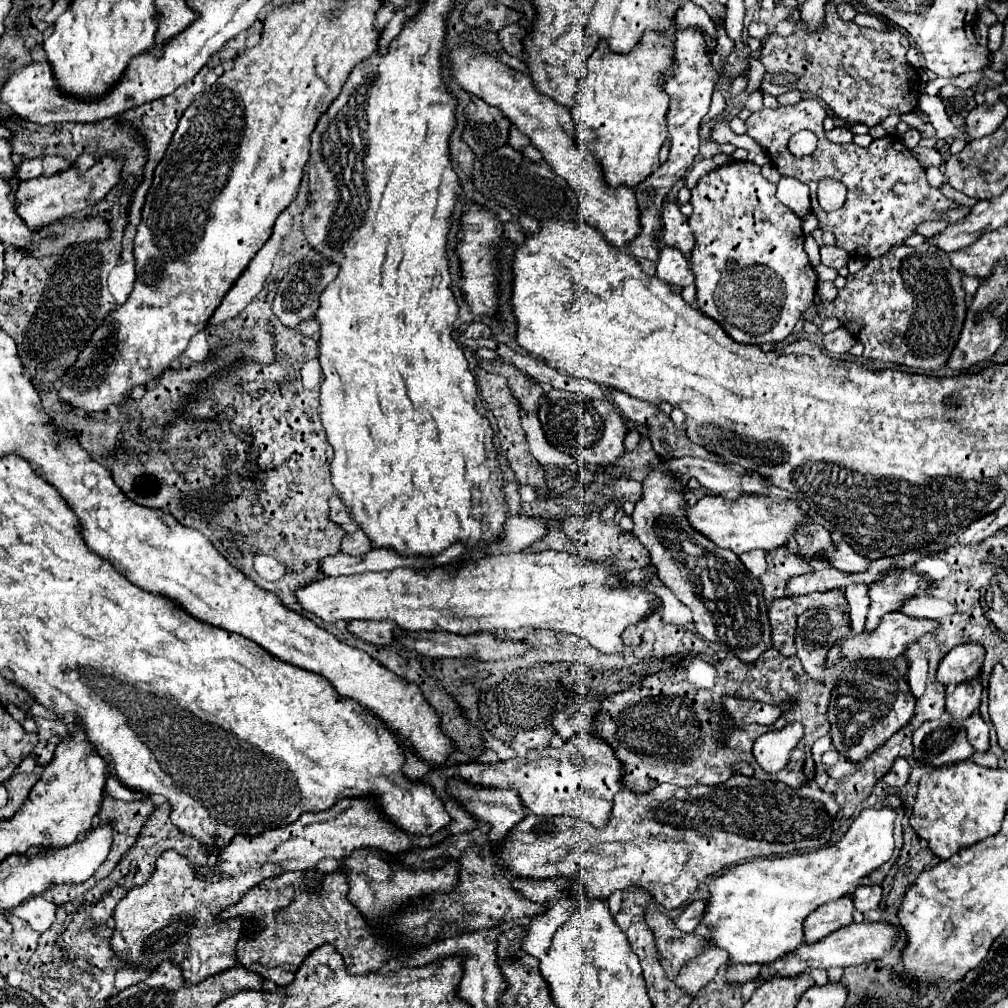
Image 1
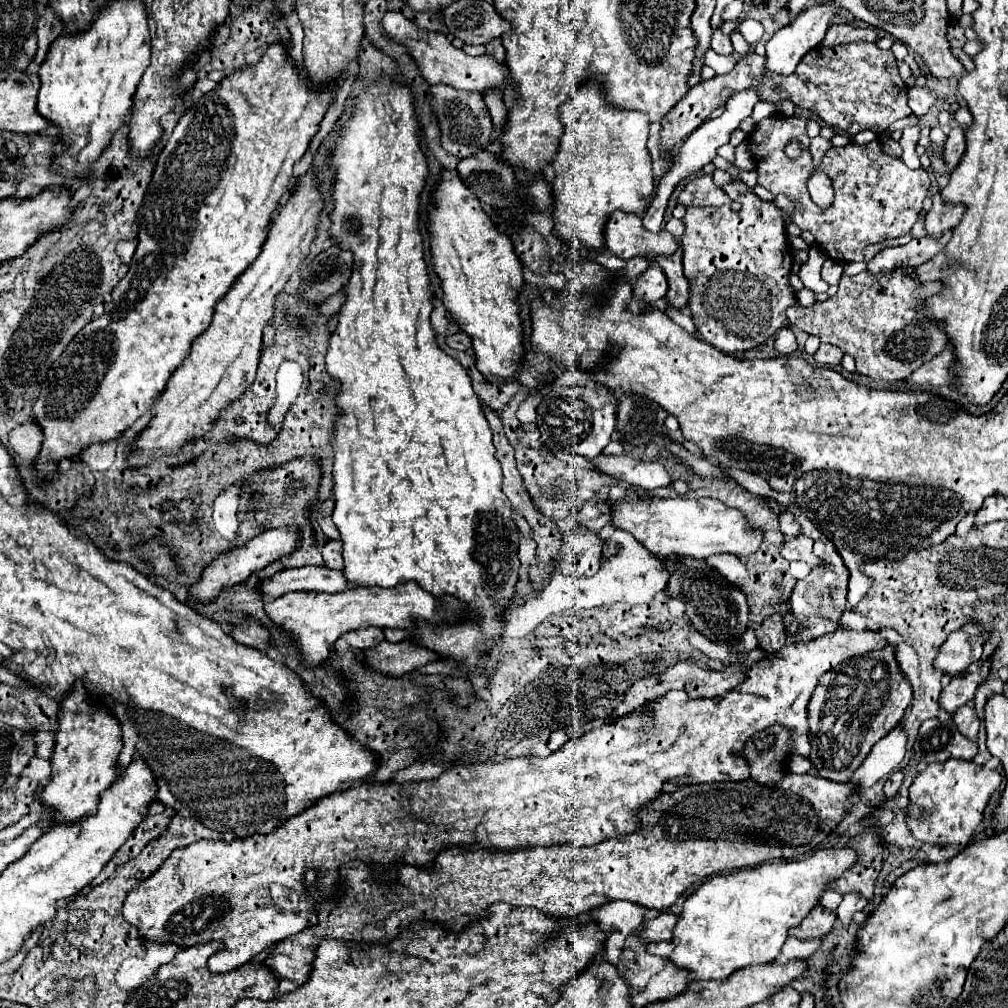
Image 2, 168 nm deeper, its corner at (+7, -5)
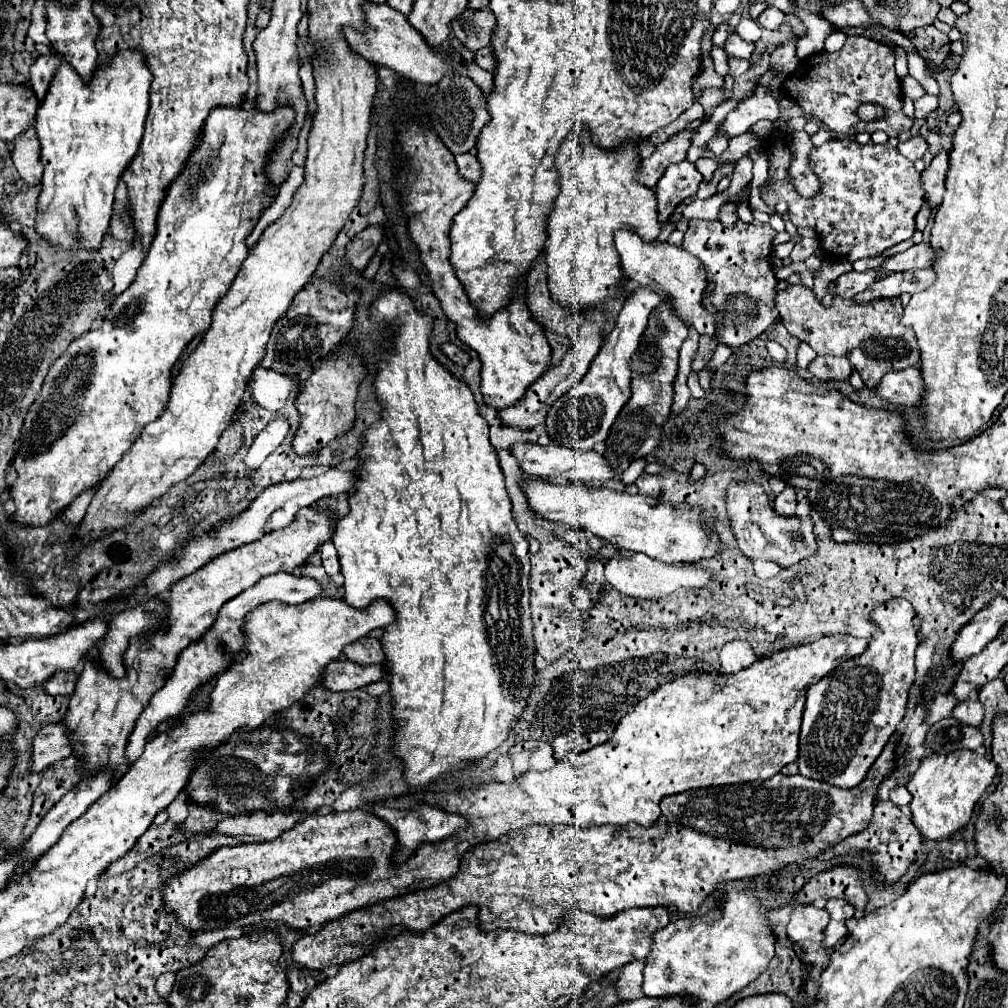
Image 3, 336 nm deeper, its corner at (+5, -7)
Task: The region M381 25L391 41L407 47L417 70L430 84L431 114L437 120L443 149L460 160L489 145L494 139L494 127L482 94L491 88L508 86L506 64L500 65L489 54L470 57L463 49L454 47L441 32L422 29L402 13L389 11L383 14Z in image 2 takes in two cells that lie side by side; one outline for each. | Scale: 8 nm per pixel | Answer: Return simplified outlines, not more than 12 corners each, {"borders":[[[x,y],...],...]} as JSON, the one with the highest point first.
{"borders":[[[389,11],[382,29],[407,47],[430,85],[484,94],[509,84],[506,64],[470,57],[441,32]],[[430,85],[445,151],[460,160],[492,142],[482,94]]]}

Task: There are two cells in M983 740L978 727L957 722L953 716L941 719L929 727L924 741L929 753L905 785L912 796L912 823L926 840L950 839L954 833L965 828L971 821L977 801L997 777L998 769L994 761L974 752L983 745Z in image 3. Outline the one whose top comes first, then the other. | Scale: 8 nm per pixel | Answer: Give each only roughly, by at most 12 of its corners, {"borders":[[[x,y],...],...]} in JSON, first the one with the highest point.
{"borders":[[[951,716],[931,724],[924,745],[947,756],[983,745],[978,727]],[[974,751],[927,753],[905,788],[926,840],[965,828],[998,775]]]}

